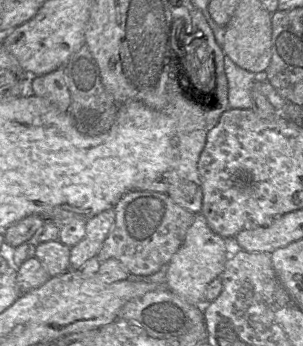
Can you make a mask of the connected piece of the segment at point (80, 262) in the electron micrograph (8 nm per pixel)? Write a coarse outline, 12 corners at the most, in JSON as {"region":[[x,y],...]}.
{"region":[[108,209],[86,221],[71,247],[70,268],[98,255],[115,224]]}

